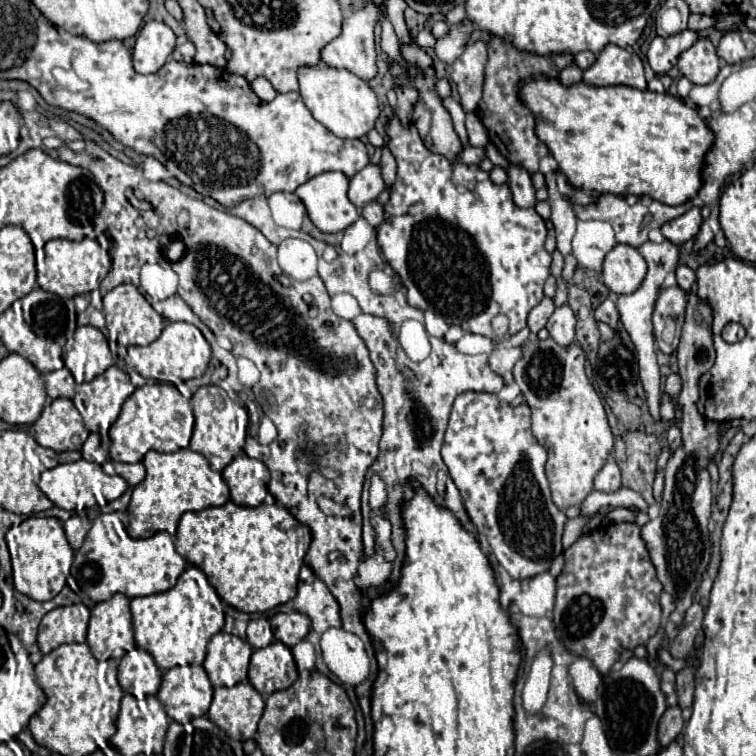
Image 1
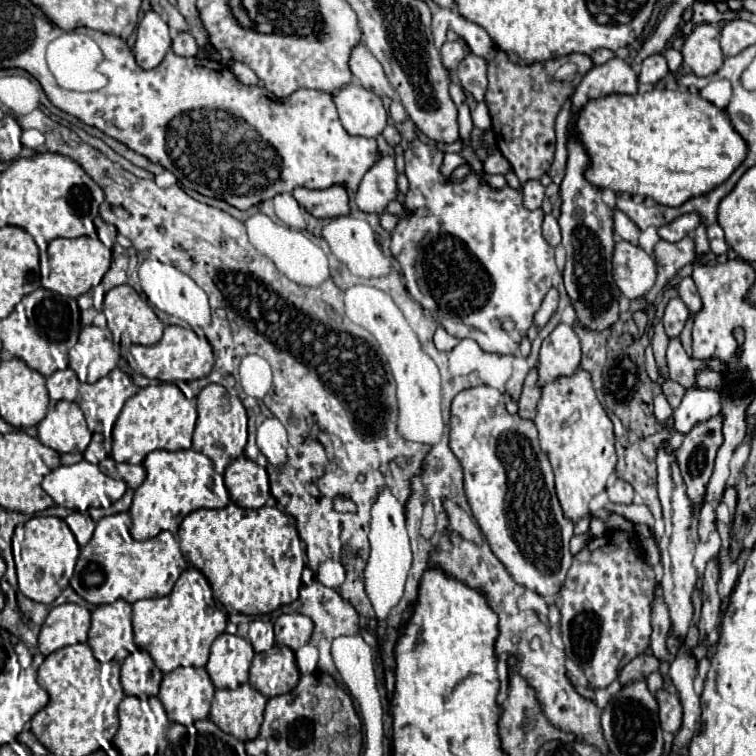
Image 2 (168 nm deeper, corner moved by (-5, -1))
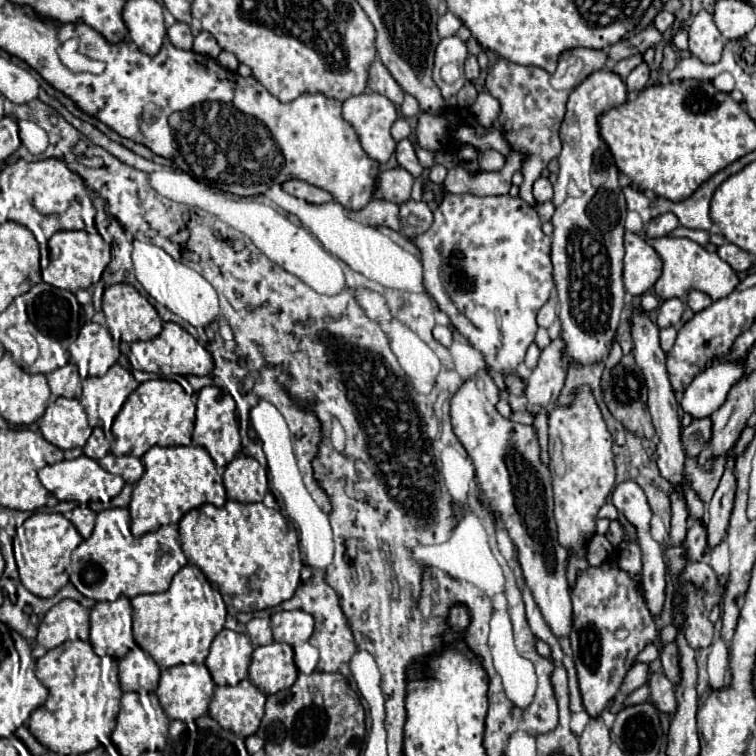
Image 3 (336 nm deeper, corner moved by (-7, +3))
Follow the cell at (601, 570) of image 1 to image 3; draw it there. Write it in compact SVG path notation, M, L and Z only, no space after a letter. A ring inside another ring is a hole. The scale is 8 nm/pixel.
M605 561L601 567L589 567L583 571L571 591L571 599L575 619L569 639L579 677L579 691L589 717L599 717L619 691L635 655L657 637L657 629L637 583L615 563ZM617 629L627 629L629 635L617 639Z

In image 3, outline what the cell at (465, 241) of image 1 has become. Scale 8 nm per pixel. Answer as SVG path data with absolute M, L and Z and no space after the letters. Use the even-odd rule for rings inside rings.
M447 195L433 213L435 221L429 233L435 239L441 237L441 255L447 249L443 279L447 293L455 301L452 325L483 354L491 369L511 375L523 363L527 347L534 342L539 327L537 311L547 303L555 287L549 259L551 239L541 231L537 211L521 197Z

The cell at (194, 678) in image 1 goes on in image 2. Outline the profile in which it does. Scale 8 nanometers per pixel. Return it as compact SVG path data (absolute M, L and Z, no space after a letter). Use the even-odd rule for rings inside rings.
M179 667L163 675L157 697L165 705L169 721L195 731L193 723L209 715L213 695L215 685L211 683L205 667Z

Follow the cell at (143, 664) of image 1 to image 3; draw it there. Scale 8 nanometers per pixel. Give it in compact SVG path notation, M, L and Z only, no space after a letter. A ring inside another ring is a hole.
M135 647L119 663L119 683L123 691L135 691L139 695L147 695L157 689L159 667L147 651Z

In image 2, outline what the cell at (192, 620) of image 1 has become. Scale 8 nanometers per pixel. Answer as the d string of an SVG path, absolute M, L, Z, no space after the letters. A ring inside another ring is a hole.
M189 567L181 573L177 579L173 591L167 597L155 597L155 599L141 599L133 605L135 611L135 643L137 647L145 649L155 665L169 673L173 669L181 667L203 667L209 659L209 647L215 641L217 635L225 631L227 623L227 611L215 601L213 591L205 575Z

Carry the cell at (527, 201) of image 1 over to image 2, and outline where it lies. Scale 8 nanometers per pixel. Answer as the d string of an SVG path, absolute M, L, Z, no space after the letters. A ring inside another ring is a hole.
M537 179L527 181L521 187L521 191L523 191L523 205L527 209L539 209L541 207L541 201L545 197L545 189L543 189L543 185Z

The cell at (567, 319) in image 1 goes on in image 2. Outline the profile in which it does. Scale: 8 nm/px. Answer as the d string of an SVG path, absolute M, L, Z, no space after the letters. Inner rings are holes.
M559 323L549 343L541 345L539 353L539 385L553 381L559 375L571 375L581 361L581 341L571 325Z

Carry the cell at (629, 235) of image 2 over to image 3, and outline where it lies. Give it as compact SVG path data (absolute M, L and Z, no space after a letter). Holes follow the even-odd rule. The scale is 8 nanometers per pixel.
M659 237L659 239L647 239L657 253L663 259L663 273L655 283L655 293L665 299L663 295L669 297L683 297L687 291L703 291L707 293L713 301L727 297L739 283L737 273L723 261L719 259L717 253L705 251L701 245L697 245L691 239L681 239L681 237Z

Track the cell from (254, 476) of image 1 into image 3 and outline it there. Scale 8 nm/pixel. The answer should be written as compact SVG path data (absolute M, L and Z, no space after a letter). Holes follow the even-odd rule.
M237 455L225 467L223 485L227 491L227 499L239 503L263 501L269 489L266 468L259 465L253 457Z

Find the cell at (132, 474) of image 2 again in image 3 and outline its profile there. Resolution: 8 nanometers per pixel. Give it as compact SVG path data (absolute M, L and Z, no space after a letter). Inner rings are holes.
M108 453L99 460L99 464L109 473L117 473L123 477L127 483L137 483L143 475L143 463L137 457L115 457L112 453Z

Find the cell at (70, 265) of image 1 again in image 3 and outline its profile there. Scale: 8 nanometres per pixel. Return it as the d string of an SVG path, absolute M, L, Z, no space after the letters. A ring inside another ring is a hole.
M59 231L49 239L46 250L40 251L42 280L71 293L97 283L101 279L103 269L111 261L111 247L103 241L101 235L91 235L87 231Z

